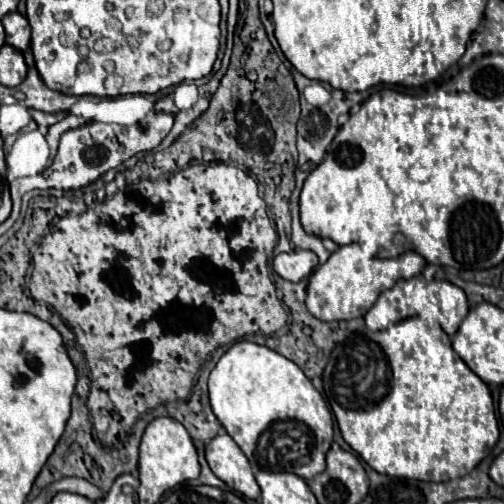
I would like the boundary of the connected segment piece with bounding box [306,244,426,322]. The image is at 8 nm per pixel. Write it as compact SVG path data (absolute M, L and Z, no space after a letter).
M348 244L340 246L336 252L330 254L330 258L318 266L306 288L306 308L312 316L316 316L322 322L332 322L332 320L352 320L360 318L372 308L372 304L378 300L378 296L392 288L398 280L402 278L412 278L418 276L426 266L426 260L416 254L416 252L406 252L398 258L364 258L360 252L358 244Z

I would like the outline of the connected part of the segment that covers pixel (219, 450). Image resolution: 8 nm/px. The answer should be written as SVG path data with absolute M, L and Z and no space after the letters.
M220 434L210 440L206 446L206 460L214 476L226 482L228 488L252 500L260 496L260 486L254 480L248 458L228 434Z

